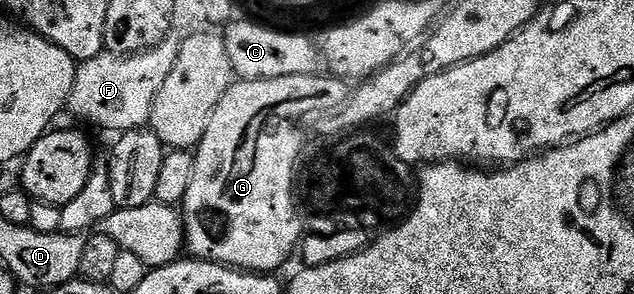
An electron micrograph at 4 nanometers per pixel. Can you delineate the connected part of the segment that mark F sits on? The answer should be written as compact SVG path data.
M169 33L156 47L136 55L116 55L105 49L98 57L83 60L76 68L74 89L68 98L67 110L104 131L139 131L152 121L154 97L178 61L181 36Z

